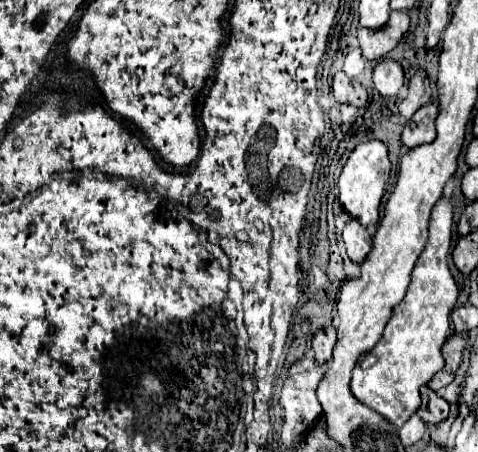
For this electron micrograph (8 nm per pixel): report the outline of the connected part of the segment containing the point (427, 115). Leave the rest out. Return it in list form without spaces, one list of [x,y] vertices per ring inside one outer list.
[[[428,103],[424,107],[420,107],[406,123],[404,131],[402,131],[402,143],[412,149],[416,145],[428,143],[432,141],[432,137],[436,137],[436,129],[434,129],[434,121],[436,121],[436,113],[438,113],[438,105],[436,103]]]

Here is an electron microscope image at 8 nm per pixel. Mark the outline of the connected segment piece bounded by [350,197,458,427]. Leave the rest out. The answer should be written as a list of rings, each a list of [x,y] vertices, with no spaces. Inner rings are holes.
[[[442,197],[432,209],[428,223],[428,243],[414,265],[412,281],[404,299],[392,309],[392,317],[386,323],[382,339],[374,345],[374,349],[362,356],[372,354],[376,357],[376,363],[363,369],[359,360],[352,371],[352,395],[396,427],[402,427],[410,419],[410,415],[416,413],[416,409],[420,407],[420,387],[444,367],[440,349],[442,341],[446,341],[450,333],[450,313],[458,297],[458,285],[448,267],[450,237],[452,203]]]

